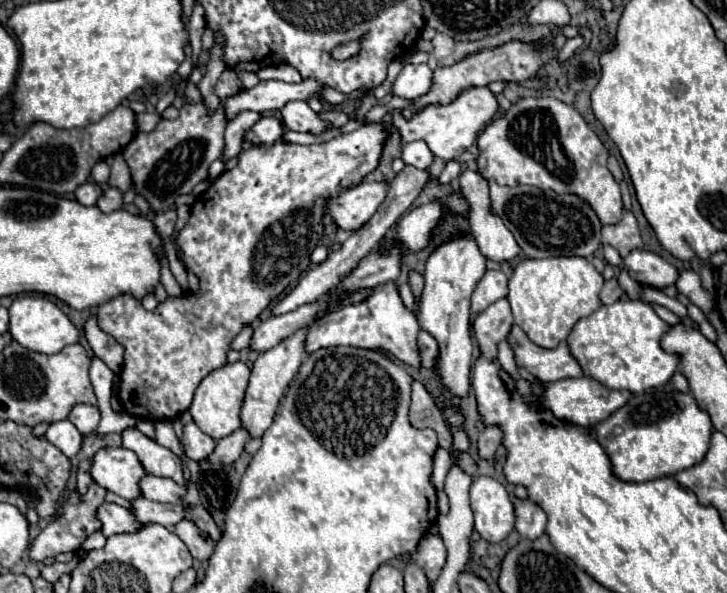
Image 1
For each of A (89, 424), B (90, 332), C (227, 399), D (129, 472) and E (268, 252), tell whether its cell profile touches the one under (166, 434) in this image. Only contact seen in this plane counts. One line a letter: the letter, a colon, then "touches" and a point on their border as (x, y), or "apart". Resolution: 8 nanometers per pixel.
A: apart
B: apart
C: apart
D: apart
E: touches (164, 419)

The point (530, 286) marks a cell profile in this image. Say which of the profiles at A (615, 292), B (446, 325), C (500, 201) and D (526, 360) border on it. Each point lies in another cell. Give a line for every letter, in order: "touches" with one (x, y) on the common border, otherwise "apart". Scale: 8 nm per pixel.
A: touches (599, 292)
B: apart
C: touches (557, 256)
D: touches (533, 341)

